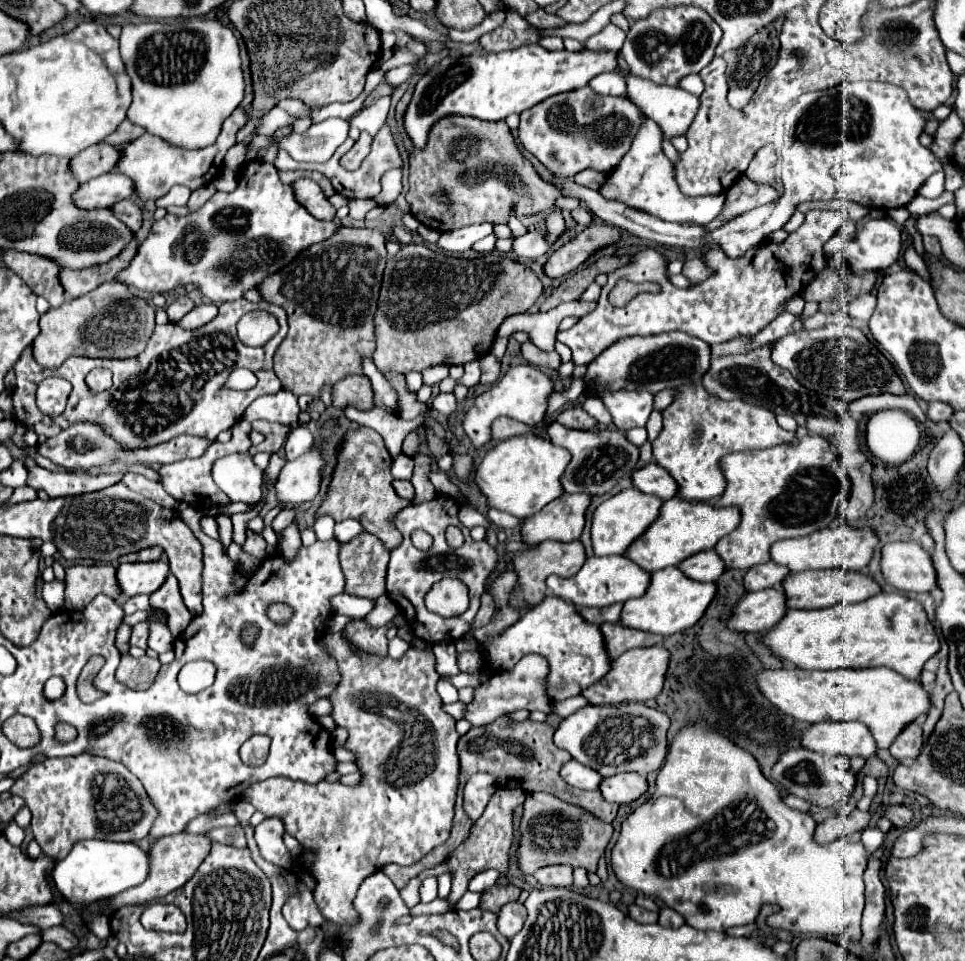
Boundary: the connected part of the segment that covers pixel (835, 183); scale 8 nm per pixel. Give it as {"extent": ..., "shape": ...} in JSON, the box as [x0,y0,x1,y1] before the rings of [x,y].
{"extent":[554,81,942,259],"shape":[[[858,81],[804,93],[786,113],[784,127],[784,145],[780,151],[784,193],[780,201],[742,213],[714,231],[700,225],[658,221],[658,217],[618,205],[618,201],[606,201],[598,191],[580,187],[570,179],[556,177],[554,185],[560,187],[564,195],[585,203],[593,216],[626,229],[636,237],[686,249],[718,245],[730,259],[738,259],[770,233],[782,229],[798,203],[846,199],[870,209],[904,207],[916,197],[930,175],[942,171],[942,161],[918,141],[924,129],[922,115],[910,105],[906,93],[890,83]]]}

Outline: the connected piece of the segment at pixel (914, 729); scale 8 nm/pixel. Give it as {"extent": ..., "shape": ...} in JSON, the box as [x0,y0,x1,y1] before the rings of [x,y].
{"extent":[890,721,922,761],"shape":[[[914,721],[902,729],[896,741],[890,745],[890,755],[896,761],[914,761],[922,749],[922,727]]]}

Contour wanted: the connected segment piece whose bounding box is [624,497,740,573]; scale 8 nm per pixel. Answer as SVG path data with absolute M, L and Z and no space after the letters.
M678 497L662 503L658 519L648 525L648 529L638 537L624 553L624 557L632 559L646 573L654 573L658 569L666 569L670 565L678 565L686 557L712 549L724 535L732 533L738 527L740 513L734 507L714 509L710 503L688 503L678 501Z

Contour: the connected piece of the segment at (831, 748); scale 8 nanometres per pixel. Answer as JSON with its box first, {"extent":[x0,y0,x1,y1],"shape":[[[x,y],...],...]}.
{"extent":[802,723,876,759],"shape":[[[816,723],[802,733],[802,747],[826,757],[848,755],[868,759],[876,753],[874,739],[862,723]]]}

